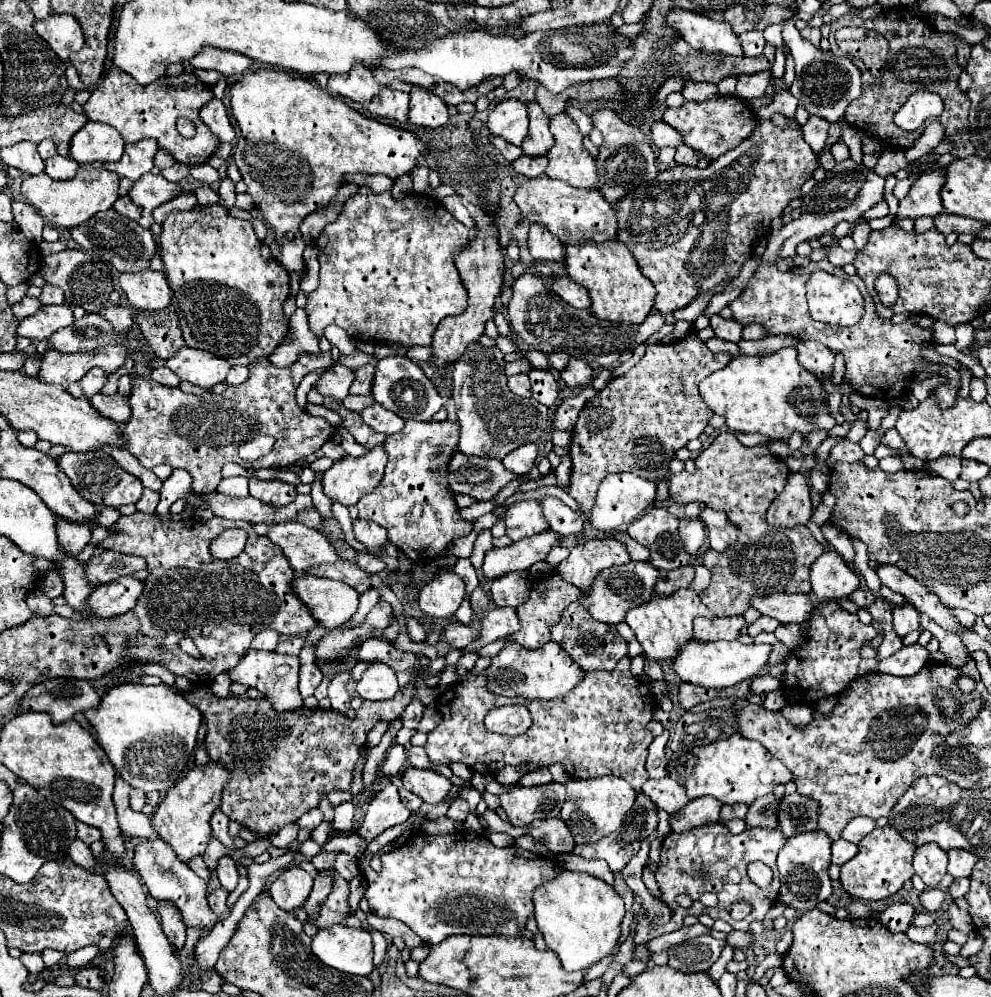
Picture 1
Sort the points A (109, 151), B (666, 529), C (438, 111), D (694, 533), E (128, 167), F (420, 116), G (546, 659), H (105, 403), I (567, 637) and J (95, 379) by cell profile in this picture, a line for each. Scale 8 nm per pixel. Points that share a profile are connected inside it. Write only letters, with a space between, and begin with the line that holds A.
A
B
C F
D
E
G
H
I
J

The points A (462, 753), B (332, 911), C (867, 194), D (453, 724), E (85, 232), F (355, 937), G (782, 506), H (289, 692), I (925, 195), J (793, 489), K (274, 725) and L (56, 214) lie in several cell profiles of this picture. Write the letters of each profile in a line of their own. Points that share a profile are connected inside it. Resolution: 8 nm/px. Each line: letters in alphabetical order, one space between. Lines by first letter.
A D
B
C
E
F
G J
H
I
K
L

